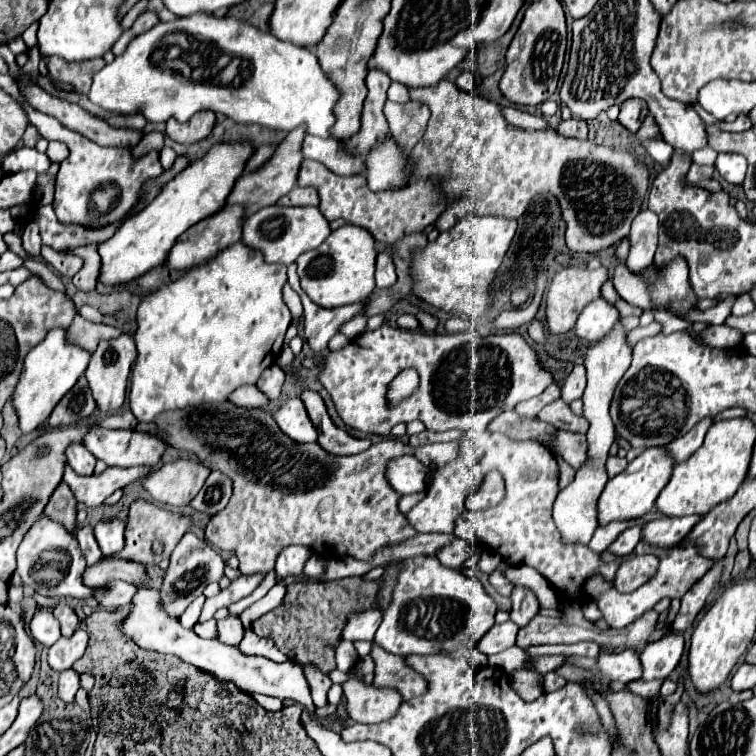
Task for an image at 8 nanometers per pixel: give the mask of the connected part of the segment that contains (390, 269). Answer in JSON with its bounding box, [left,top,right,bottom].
[376,251,396,289]

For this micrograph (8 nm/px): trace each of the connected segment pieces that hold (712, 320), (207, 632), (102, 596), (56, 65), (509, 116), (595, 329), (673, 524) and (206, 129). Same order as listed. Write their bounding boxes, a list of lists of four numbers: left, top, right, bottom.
[[683,297,737,325],[194,619,218,639],[92,581,136,611],[46,57,106,93],[502,106,548,130],[572,299,618,343],[644,515,702,547],[166,111,214,143]]

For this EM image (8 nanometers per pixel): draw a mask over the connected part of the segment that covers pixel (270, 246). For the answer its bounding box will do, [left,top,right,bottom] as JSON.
[242,205,330,265]

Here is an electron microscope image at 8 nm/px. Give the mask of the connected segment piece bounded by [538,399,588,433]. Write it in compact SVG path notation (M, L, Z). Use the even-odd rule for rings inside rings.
M556 399L554 403L546 405L538 413L538 419L554 425L560 431L574 431L574 433L586 433L588 431L588 421L584 417L576 417L570 411L568 403L564 403L562 399Z

